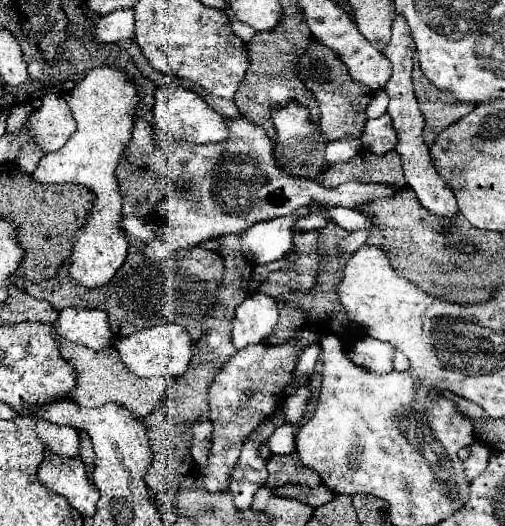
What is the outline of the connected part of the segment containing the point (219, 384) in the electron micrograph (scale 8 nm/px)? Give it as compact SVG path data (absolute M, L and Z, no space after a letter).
M290 336L284 344L270 346L270 344L250 344L242 350L238 350L232 358L224 362L220 372L214 376L214 382L210 384L208 392L208 402L210 402L210 420L214 426L212 432L212 446L210 446L210 456L208 456L208 466L202 470L204 484L210 492L218 492L228 488L228 474L232 472L232 466L236 464L236 458L240 456L242 444L248 438L250 432L258 428L260 422L264 422L268 416L272 416L278 406L284 400L284 390L294 382L294 370L298 364L298 354L294 352L294 340L298 336Z

